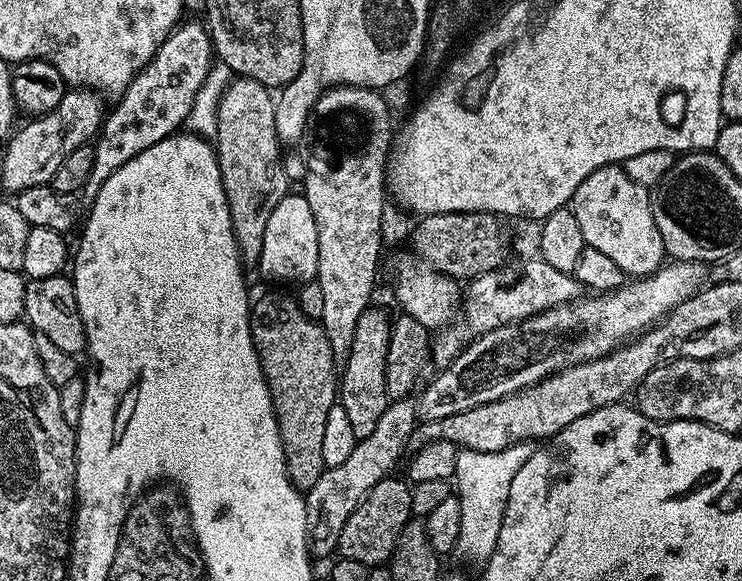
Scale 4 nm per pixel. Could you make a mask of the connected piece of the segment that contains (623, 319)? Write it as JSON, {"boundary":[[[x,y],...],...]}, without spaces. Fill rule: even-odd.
{"boundary":[[[694,260],[668,262],[661,266],[659,270],[652,273],[652,275],[636,278],[631,282],[625,282],[615,291],[589,295],[589,300],[584,300],[585,298],[577,298],[573,300],[571,304],[563,304],[557,308],[551,308],[537,316],[531,316],[525,320],[519,320],[517,324],[498,326],[498,330],[490,330],[486,334],[482,334],[479,338],[473,340],[472,343],[467,344],[467,346],[463,348],[457,363],[451,364],[448,368],[439,369],[439,371],[435,373],[437,376],[425,386],[424,393],[422,393],[421,396],[418,396],[419,419],[421,421],[426,421],[437,420],[438,418],[450,418],[450,414],[462,414],[462,410],[474,410],[474,406],[486,406],[488,402],[498,402],[500,398],[506,398],[523,388],[529,388],[535,384],[541,384],[547,376],[552,376],[555,372],[560,372],[564,368],[569,368],[570,366],[581,364],[582,362],[590,362],[594,358],[602,358],[606,354],[610,354],[616,348],[620,348],[630,340],[635,340],[636,337],[642,335],[643,332],[647,332],[648,329],[655,327],[660,321],[664,320],[665,317],[668,317],[680,303],[686,302],[687,299],[691,298],[691,296],[695,295],[700,289],[704,288],[706,284],[706,280],[704,280],[704,268],[705,265],[703,263]]]}

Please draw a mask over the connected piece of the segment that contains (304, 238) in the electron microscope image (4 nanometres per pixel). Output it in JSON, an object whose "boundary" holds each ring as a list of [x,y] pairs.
{"boundary":[[[290,192],[278,202],[267,219],[258,271],[268,280],[303,284],[315,279],[317,266],[318,234],[314,214],[303,193]]]}

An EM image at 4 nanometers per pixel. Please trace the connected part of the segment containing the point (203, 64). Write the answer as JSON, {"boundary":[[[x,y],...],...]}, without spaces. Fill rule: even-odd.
{"boundary":[[[185,19],[176,25],[171,34],[156,51],[155,58],[134,78],[124,95],[119,97],[116,109],[109,111],[104,123],[94,140],[96,157],[90,170],[90,178],[82,189],[85,201],[91,202],[98,190],[130,158],[142,150],[150,150],[168,136],[179,133],[185,127],[194,98],[206,82],[206,74],[214,63],[212,37],[205,25],[196,20]]]}

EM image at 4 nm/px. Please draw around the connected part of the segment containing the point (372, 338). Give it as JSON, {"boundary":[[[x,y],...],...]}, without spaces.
{"boundary":[[[370,306],[358,318],[358,327],[354,330],[354,343],[350,354],[342,364],[342,375],[338,380],[338,402],[346,410],[350,422],[354,425],[357,440],[374,434],[378,418],[387,410],[390,403],[386,388],[387,347],[390,346],[393,321],[376,306]]]}

